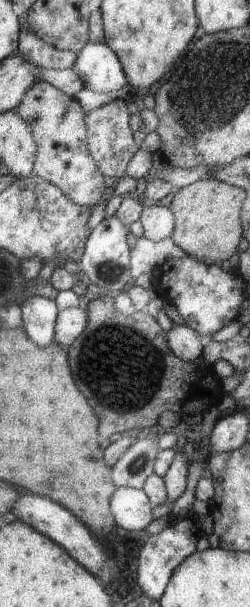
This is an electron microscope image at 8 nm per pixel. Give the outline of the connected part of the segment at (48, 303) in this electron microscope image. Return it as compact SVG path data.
M34 295L20 304L27 334L36 344L48 346L55 341L58 308L54 299Z

